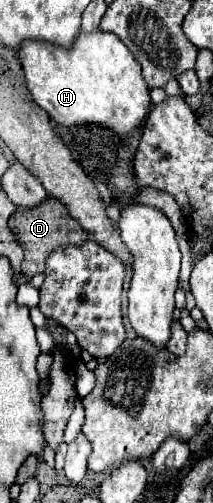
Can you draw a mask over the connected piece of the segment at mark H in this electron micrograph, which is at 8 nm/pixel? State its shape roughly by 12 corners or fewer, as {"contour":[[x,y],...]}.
{"contour":[[116,34],[24,40],[20,62],[58,124],[120,136],[150,112]]}

